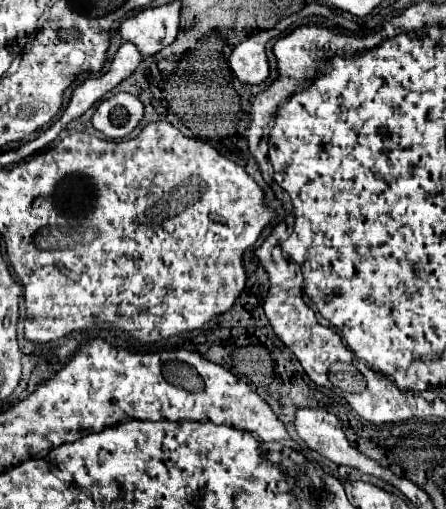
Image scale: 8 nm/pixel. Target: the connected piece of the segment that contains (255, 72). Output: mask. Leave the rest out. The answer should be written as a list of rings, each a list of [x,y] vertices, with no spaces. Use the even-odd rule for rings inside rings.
[[[253,35],[233,49],[229,65],[241,83],[259,85],[267,81],[269,61],[265,53],[266,43],[267,41],[257,42],[256,35]]]

